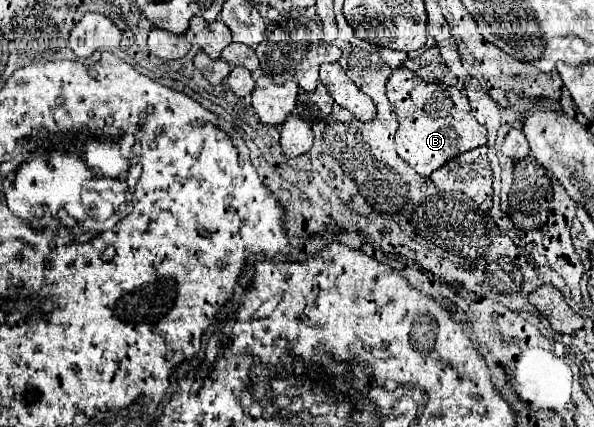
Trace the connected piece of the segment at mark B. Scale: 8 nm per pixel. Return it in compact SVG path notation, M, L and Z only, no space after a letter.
M400 66L390 74L386 84L388 100L400 118L396 132L398 154L426 178L450 158L486 144L486 128L470 114L462 84L444 84L444 78L446 76L432 76L432 80L424 80L422 74L416 76L410 68Z

